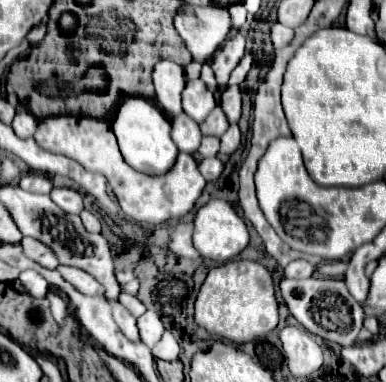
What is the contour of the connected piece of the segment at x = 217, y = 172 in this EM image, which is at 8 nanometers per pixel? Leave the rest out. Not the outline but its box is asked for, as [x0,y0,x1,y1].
[199,157,225,181]

